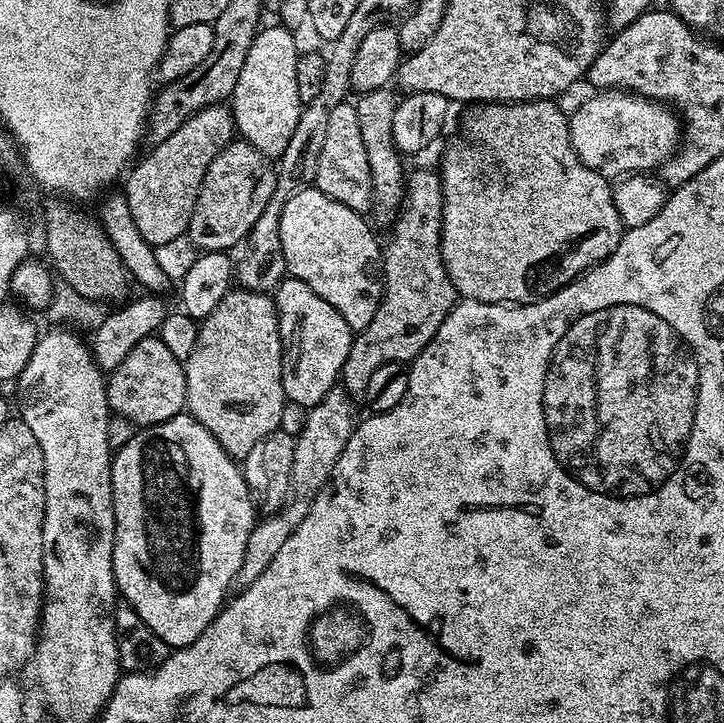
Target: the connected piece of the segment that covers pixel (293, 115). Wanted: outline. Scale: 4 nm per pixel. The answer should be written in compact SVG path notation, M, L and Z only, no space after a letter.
M283 26L276 28L261 27L254 42L250 46L250 54L246 54L246 63L242 65L242 74L238 74L238 86L234 86L230 97L232 120L236 123L239 139L245 140L254 150L269 158L278 158L290 146L290 138L294 135L294 126L300 121L301 103L298 98L298 47L294 44L291 31Z

